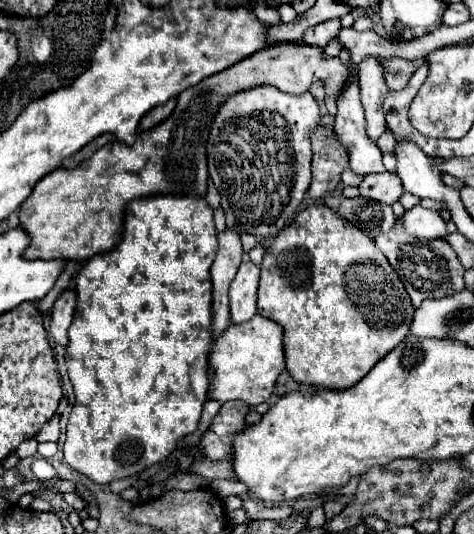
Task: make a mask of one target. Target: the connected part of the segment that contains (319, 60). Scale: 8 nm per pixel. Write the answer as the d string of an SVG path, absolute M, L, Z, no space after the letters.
M301 42L301 44L275 44L275 46L265 46L263 50L259 50L259 52L251 54L249 58L245 58L245 60L237 62L235 66L231 66L231 68L227 68L227 70L223 70L223 72L219 72L219 74L213 74L213 76L209 76L209 78L205 78L205 80L201 80L197 86L187 88L185 92L181 92L181 94L179 94L175 112L173 112L173 114L171 114L163 124L155 126L153 130L149 130L149 132L141 132L141 134L137 136L137 140L135 140L135 144L133 144L133 146L125 146L125 144L119 144L119 142L107 144L107 146L99 148L99 150L97 150L89 160L85 160L83 164L79 164L75 170L57 168L55 172L47 174L43 180L39 180L39 184L33 188L33 192L31 192L31 194L29 194L29 198L21 204L21 210L19 210L19 226L21 226L21 228L29 234L29 238L31 238L31 244L29 244L29 248L23 252L23 258L27 258L27 260L35 260L35 258L39 258L39 260L67 260L67 262L69 262L69 260L87 260L87 258L91 258L91 256L95 256L95 254L101 254L101 252L111 250L111 248L117 244L117 240L121 240L123 210L125 210L125 204L127 204L129 200L145 198L145 196L155 196L155 194L195 194L195 196L205 196L205 194L207 194L207 160L205 160L205 142L207 142L207 132L209 132L211 120L213 120L213 116L215 116L215 112L217 112L219 104L221 104L227 96L233 96L233 94L235 94L235 92L239 92L239 90L255 88L255 86L259 86L259 84L273 84L275 88L279 88L279 90L283 90L283 92L287 92L287 94L303 94L303 92L309 92L309 86L311 86L315 80L323 80L323 82L325 82L325 96L337 98L337 94L343 90L343 84L345 84L345 80L347 80L347 76L349 76L351 68L353 68L351 64L341 64L341 60L339 60L339 58L331 58L331 60L323 58L321 48L311 48L311 46L303 44L303 42Z

